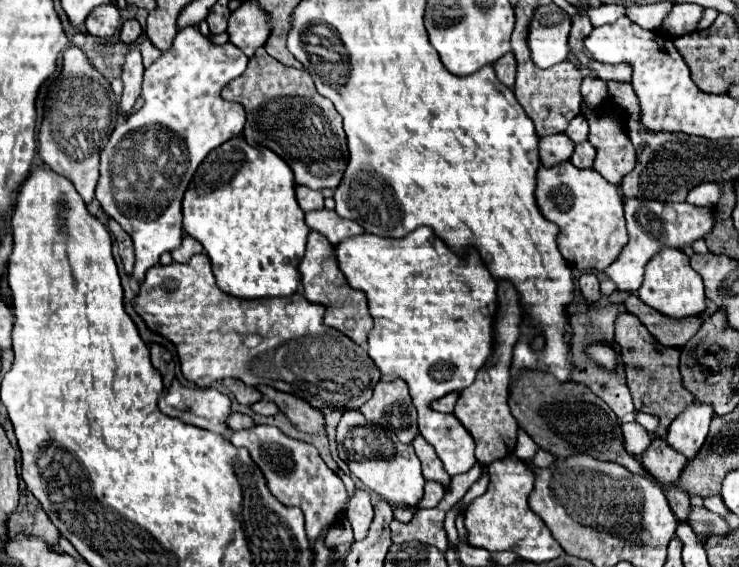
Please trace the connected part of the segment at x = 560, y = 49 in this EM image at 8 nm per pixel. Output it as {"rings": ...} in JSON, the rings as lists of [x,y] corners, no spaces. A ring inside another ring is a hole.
{"rings":[[[555,4],[539,6],[529,24],[529,50],[531,60],[539,68],[551,68],[565,62],[569,56],[567,36],[571,28],[571,16]]]}

